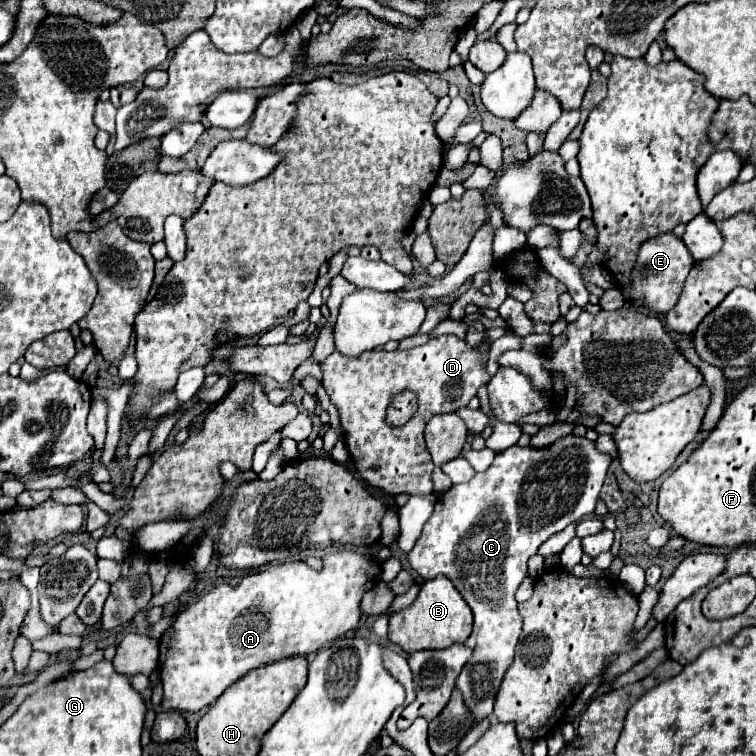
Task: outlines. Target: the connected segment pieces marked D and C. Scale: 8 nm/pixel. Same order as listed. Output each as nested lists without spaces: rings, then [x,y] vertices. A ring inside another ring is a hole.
[[[440,335],[420,347],[408,349],[408,351],[364,351],[364,355],[358,355],[358,359],[348,359],[346,355],[340,355],[334,351],[328,355],[322,363],[322,385],[332,401],[332,405],[338,409],[340,425],[344,431],[344,441],[348,451],[352,453],[352,459],[356,461],[358,473],[374,487],[398,495],[398,493],[410,493],[410,495],[426,495],[432,493],[432,481],[430,473],[434,469],[434,463],[426,447],[424,429],[432,415],[438,413],[452,413],[460,407],[466,407],[472,397],[476,397],[478,389],[484,387],[490,381],[490,373],[486,365],[482,363],[480,349],[474,349],[466,343],[466,339],[460,339],[456,335]],[[402,391],[416,393],[418,409],[408,419],[408,423],[400,427],[392,427],[386,421],[386,409],[394,395],[400,395]]]
[[[578,435],[556,439],[544,449],[512,445],[506,451],[496,453],[496,459],[488,467],[488,471],[476,473],[468,483],[452,485],[444,495],[440,495],[432,517],[426,521],[414,549],[408,553],[410,565],[418,571],[422,579],[446,575],[462,593],[474,613],[474,631],[466,641],[466,645],[474,649],[474,655],[464,665],[456,681],[456,687],[462,691],[464,705],[474,717],[472,721],[482,721],[484,717],[492,715],[492,705],[500,681],[514,659],[514,649],[522,627],[514,593],[528,575],[528,559],[548,537],[562,531],[566,525],[594,513],[596,499],[610,463],[612,457],[608,453],[600,453],[594,441]]]

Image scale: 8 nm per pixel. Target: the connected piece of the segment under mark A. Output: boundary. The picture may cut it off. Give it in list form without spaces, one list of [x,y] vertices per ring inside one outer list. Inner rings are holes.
[[[332,545],[322,557],[320,571],[308,567],[304,561],[290,561],[272,565],[256,575],[248,575],[236,587],[218,583],[210,591],[202,593],[196,603],[184,609],[172,625],[172,633],[168,629],[160,639],[158,669],[164,683],[162,707],[168,711],[200,711],[202,707],[212,705],[246,671],[284,657],[316,653],[328,641],[356,629],[362,617],[360,599],[380,581],[380,577],[380,563],[358,553],[354,545]]]

